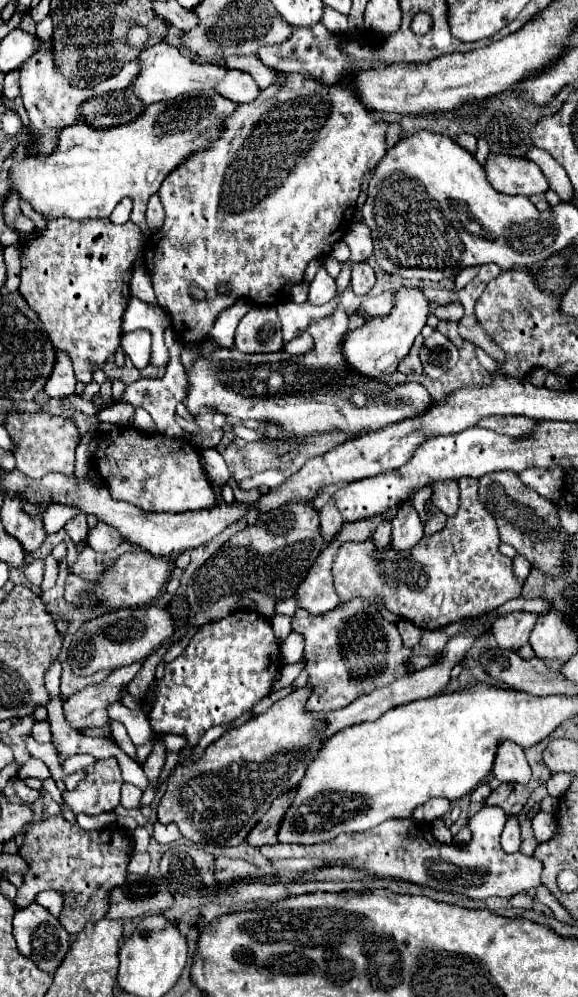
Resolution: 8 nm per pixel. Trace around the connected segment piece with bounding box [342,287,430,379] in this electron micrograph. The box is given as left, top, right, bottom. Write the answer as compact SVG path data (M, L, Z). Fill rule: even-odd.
M398 289L394 309L384 317L374 317L366 321L362 327L352 329L342 339L342 355L344 363L350 371L368 377L368 379L382 379L388 373L394 373L398 363L404 355L408 355L414 339L420 335L420 329L426 325L428 319L428 301L424 299L420 289Z

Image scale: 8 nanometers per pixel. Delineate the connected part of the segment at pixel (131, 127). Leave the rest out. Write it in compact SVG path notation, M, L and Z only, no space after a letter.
M198 91L186 93L176 99L152 103L146 107L140 119L134 119L126 127L112 127L112 131L96 131L88 125L76 123L64 127L64 155L54 155L54 163L14 163L10 173L10 183L16 189L18 197L32 203L32 207L42 217L70 217L70 219L86 219L86 217L110 217L120 199L130 197L135 203L131 220L142 229L145 239L150 236L145 212L148 199L158 191L162 181L190 155L210 147L212 141L220 137L224 127L224 119L236 111L236 103L222 97L216 91Z

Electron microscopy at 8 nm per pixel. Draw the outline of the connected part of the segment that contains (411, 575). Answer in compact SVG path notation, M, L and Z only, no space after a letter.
M462 477L458 479L458 485L460 485L460 511L452 519L448 519L444 531L432 537L422 537L420 543L412 547L412 551L400 555L390 549L386 551L386 555L382 555L380 561L376 561L378 557L372 557L374 555L372 539L364 543L344 543L344 547L340 547L334 559L334 569L332 569L336 593L340 595L340 599L348 601L352 597L366 597L370 599L370 603L376 603L374 595L380 593L386 601L386 607L392 613L412 621L420 629L434 631L454 621L462 621L466 617L478 617L480 613L492 611L494 607L502 605L508 599L520 597L522 581L512 571L512 559L500 555L498 551L500 537L498 537L496 521L490 515L490 511L484 507L484 503L478 499L478 479Z

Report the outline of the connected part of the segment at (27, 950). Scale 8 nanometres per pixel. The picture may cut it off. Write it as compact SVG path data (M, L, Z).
M32 903L26 909L18 909L18 913L14 915L14 939L16 939L20 955L32 959L38 965L38 969L42 969L42 971L46 971L50 975L54 975L54 971L62 963L64 955L68 953L68 943L70 943L68 937L70 935L64 931L58 917L50 915L38 903Z

